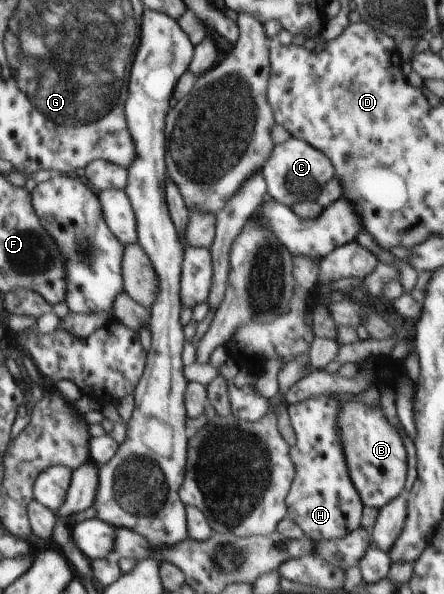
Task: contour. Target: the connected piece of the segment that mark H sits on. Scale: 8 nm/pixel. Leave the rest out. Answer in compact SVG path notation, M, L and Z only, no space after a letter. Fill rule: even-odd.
M326 395L287 405L297 441L294 447L289 447L295 473L284 503L287 517L312 541L340 539L361 528L363 504L348 475L344 449L338 437L338 409L337 399Z

